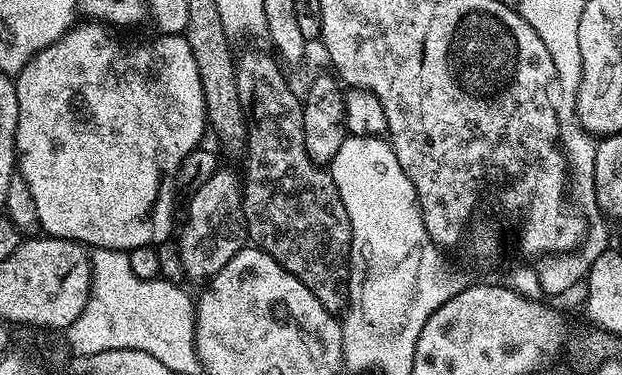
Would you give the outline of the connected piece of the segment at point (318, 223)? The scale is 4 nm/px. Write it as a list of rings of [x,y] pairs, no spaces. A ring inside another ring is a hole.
[[[240,53],[235,60],[237,96],[241,100],[243,117],[247,120],[248,128],[245,143],[247,167],[241,170],[243,224],[247,227],[248,239],[258,249],[273,256],[273,260],[277,260],[281,268],[285,268],[285,272],[297,276],[297,280],[301,280],[301,284],[305,284],[305,288],[309,288],[309,292],[313,292],[313,296],[317,296],[317,300],[321,300],[327,310],[339,312],[347,305],[345,275],[351,256],[349,212],[345,212],[345,204],[330,169],[324,168],[309,156],[303,135],[303,103],[300,95],[295,95],[287,87],[280,63],[268,54]],[[283,194],[291,194],[291,210],[295,213],[295,219],[287,218],[284,222]]]

